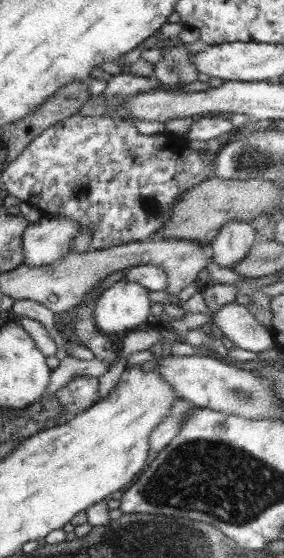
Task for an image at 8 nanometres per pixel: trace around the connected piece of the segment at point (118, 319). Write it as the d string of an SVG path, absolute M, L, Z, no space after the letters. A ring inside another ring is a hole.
M119 279L103 290L92 308L96 329L105 335L133 331L150 314L148 289L137 281Z

